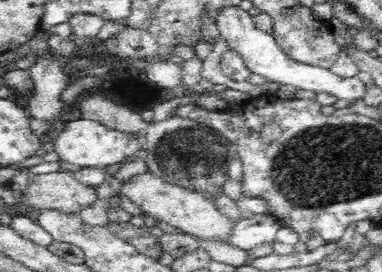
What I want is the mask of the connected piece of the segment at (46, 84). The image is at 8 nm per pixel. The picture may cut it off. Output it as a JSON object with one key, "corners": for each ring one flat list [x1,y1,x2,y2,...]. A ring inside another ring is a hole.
{"corners":[[40,54,28,70,33,81,34,95,29,99,26,111,34,119,60,119,66,113,60,93,71,84,62,65,52,56]]}

